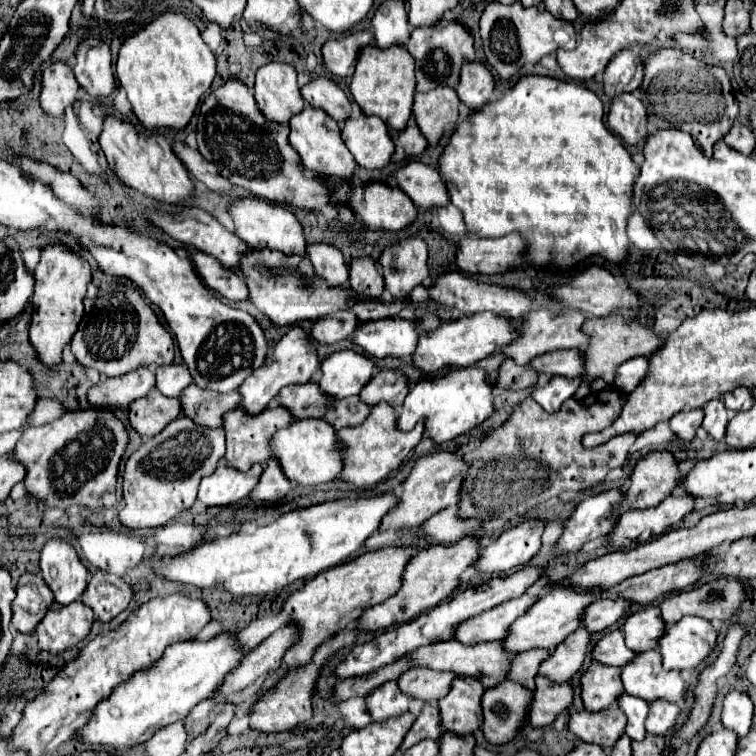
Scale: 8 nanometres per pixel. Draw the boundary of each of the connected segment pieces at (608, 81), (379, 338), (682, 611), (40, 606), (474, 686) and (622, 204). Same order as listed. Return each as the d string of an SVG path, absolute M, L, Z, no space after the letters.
M623 50L617 58L613 58L603 76L605 94L611 98L623 92L637 90L641 82L643 82L643 60L633 50Z
M371 320L355 328L351 334L351 342L359 346L367 356L373 358L387 358L387 356L411 356L417 338L425 334L423 324L413 324L405 320Z
M717 576L717 580L709 580L703 586L669 594L665 598L665 602L661 604L661 614L663 614L663 620L667 626L673 626L675 622L679 622L687 614L701 616L701 618L711 620L711 622L727 622L733 618L733 614L745 602L745 598L747 598L747 590L745 590L745 584L741 580L737 580L737 578L727 580L725 576Z
M23 574L13 602L13 626L21 634L33 634L51 604L53 594L49 594L45 582L35 574Z
M455 678L451 692L439 700L441 724L455 734L471 734L483 724L481 696L485 688L477 678Z
M547 76L521 78L495 104L473 112L471 122L461 122L439 160L451 204L465 216L467 230L479 238L497 238L519 232L525 244L523 262L537 270L571 274L589 256L625 264L631 252L627 220L633 214L631 194L639 174L637 164L605 124L603 104L577 82Z

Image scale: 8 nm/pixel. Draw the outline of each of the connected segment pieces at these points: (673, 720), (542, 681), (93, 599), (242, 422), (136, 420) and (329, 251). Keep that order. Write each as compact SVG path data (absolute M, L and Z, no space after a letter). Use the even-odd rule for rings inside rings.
M653 702L649 718L645 722L647 732L665 736L667 732L671 732L677 726L677 718L679 718L679 706L671 704L671 702Z
M537 676L535 700L529 710L529 724L535 728L549 726L555 718L573 704L573 686L569 682L557 684L545 676Z
M95 572L91 582L87 584L81 602L87 604L99 622L111 622L117 614L121 614L133 598L133 590L115 574Z
M241 408L227 412L223 416L223 430L227 436L227 454L225 454L227 464L243 472L243 470L249 470L249 466L257 462L269 460L269 438L273 438L277 430L289 426L289 422L293 422L293 416L285 408L267 408L257 416L245 414Z
M151 390L145 398L129 404L129 426L145 438L159 434L171 420L181 414L181 404L177 398L165 398L159 390Z
M309 244L309 260L317 276L321 276L329 286L343 286L349 280L349 270L343 254L329 244Z

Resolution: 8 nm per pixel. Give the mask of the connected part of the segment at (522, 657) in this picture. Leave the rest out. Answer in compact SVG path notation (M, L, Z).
M525 650L513 658L509 680L521 682L525 688L535 690L535 676L539 674L541 662L551 656L553 650Z

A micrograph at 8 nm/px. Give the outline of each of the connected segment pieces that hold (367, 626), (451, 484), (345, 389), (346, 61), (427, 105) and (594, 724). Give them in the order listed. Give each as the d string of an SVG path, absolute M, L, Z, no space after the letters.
M465 536L463 540L459 540L455 544L427 546L423 550L419 550L415 556L411 556L411 560L407 562L403 576L401 576L401 580L403 580L401 588L391 598L387 598L385 602L365 610L357 620L357 632L373 634L377 630L385 630L385 628L395 626L395 624L405 624L405 622L417 618L421 612L431 610L439 602L443 602L459 586L461 572L465 568L473 566L473 562L477 560L479 548L475 542L477 540L473 536Z
M433 452L429 456L421 456L415 462L411 474L405 478L403 492L397 496L397 504L383 516L379 532L399 530L399 528L417 528L439 510L455 506L459 502L459 490L465 474L467 474L467 462L457 458L455 452Z
M355 350L335 352L321 362L319 386L323 394L335 400L357 396L371 380L373 368L375 364Z
M367 30L351 32L341 40L329 40L323 46L325 68L339 78L351 76L355 70L355 62L365 46L375 46L375 38Z
M437 88L429 94L415 94L415 122L431 146L441 140L447 126L457 122L459 104L459 96L449 88Z
M621 708L605 710L601 714L581 712L573 714L569 720L569 730L587 744L597 744L603 750L611 750L617 740L625 734L627 716Z

